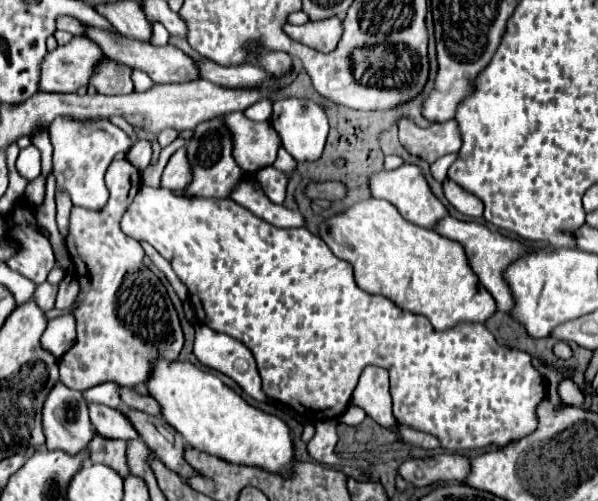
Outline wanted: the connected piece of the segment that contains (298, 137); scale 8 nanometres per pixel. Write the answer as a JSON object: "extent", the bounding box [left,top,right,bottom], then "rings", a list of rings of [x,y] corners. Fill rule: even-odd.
{"extent":[271,96,329,162],"rings":[[[297,96],[275,100],[273,114],[271,114],[271,126],[281,136],[285,150],[295,158],[295,162],[315,162],[321,158],[329,126],[327,126],[325,110],[313,100],[297,98]]]}

